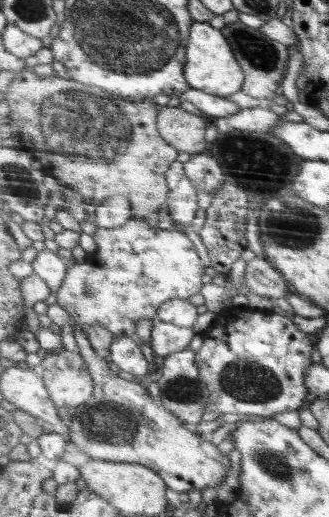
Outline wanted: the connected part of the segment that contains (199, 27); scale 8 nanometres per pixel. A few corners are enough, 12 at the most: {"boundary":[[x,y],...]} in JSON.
{"boundary":[[196,21],[185,76],[193,88],[223,97],[247,79],[232,42]]}

